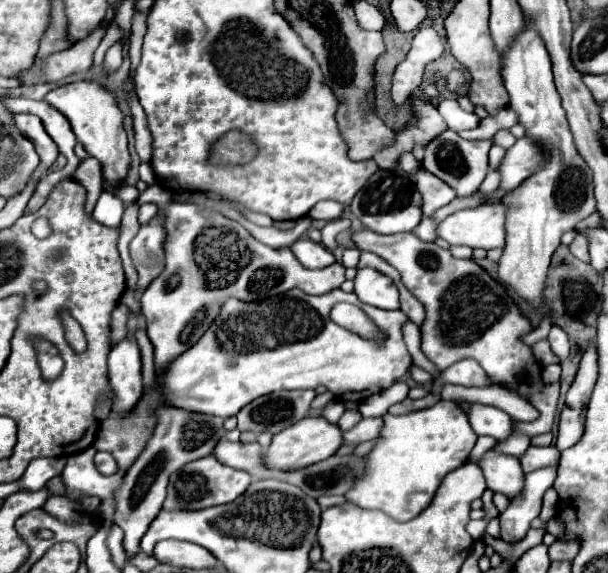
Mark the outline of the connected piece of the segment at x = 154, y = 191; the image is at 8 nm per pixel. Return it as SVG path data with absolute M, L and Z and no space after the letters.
M159 182L151 184L141 194L139 204L143 202L155 202L159 212L167 218L165 272L151 282L139 300L141 314L147 322L147 336L155 348L157 374L163 374L173 358L179 358L197 344L217 316L221 304L231 296L251 302L283 294L291 288L299 288L305 294L325 294L339 288L346 280L345 266L337 264L335 256L317 242L297 240L291 246L293 252L289 248L269 248L257 242L241 224L217 212L195 204L167 202L167 190Z

